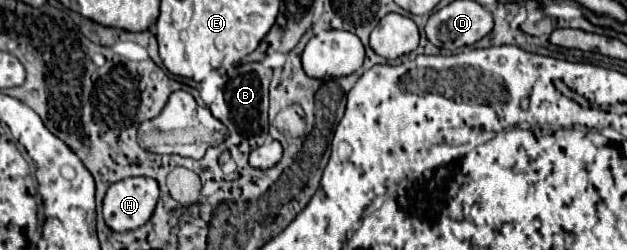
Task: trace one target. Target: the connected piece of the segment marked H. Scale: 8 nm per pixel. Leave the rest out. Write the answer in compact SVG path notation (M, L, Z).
M125 178L115 182L103 200L105 224L115 232L137 230L151 216L159 198L153 178Z

